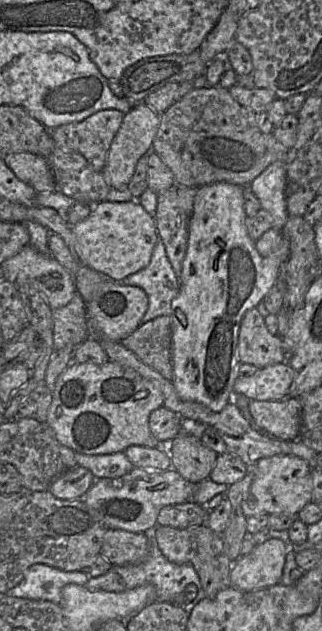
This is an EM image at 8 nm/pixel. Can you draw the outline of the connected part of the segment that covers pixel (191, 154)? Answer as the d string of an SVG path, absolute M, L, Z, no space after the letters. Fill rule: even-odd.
M206 85L202 88L192 88L160 114L158 130L152 141L152 151L170 169L175 183L198 188L216 182L248 185L271 163L285 162L288 148L272 133L260 130L253 110L240 105L224 88Z

